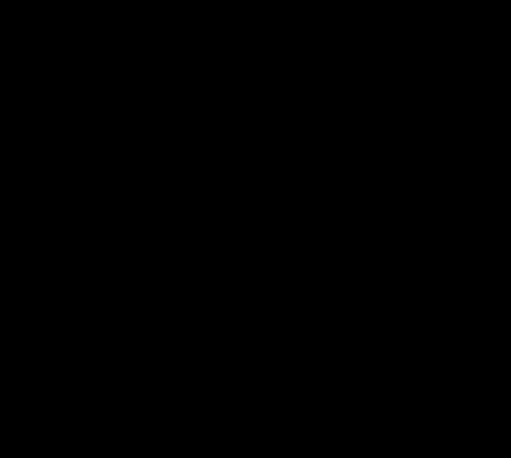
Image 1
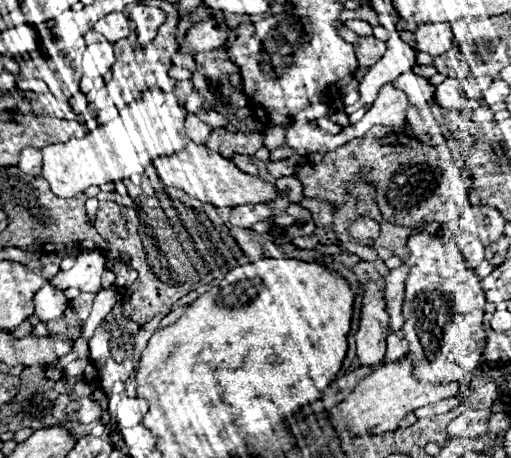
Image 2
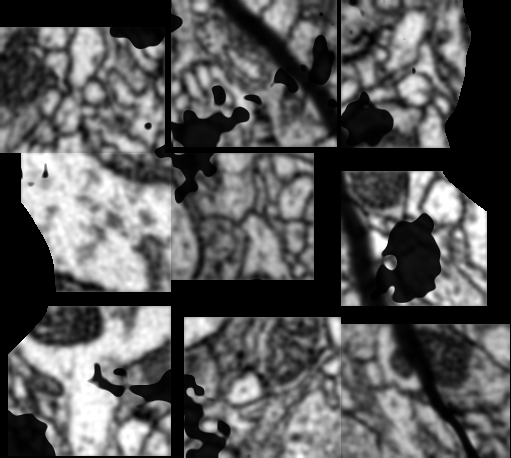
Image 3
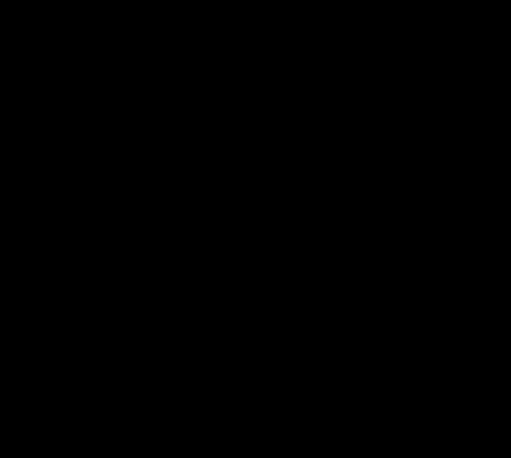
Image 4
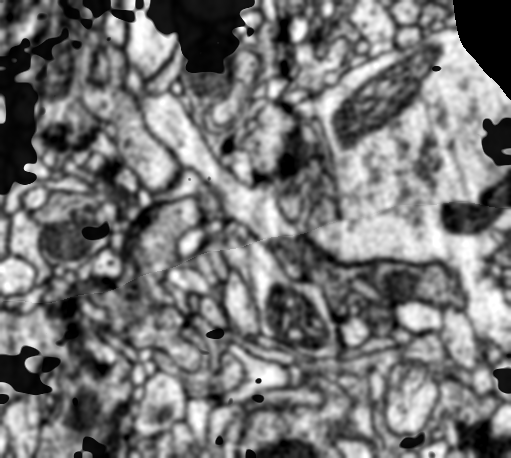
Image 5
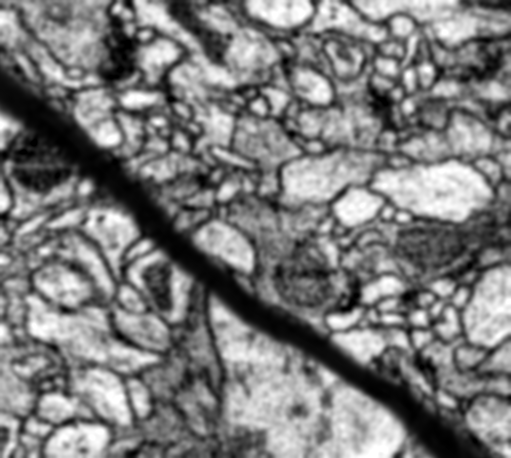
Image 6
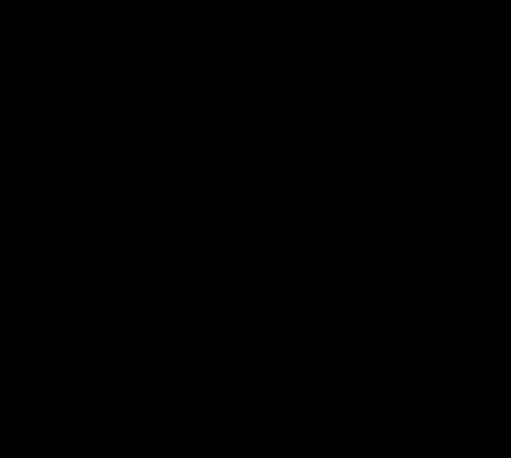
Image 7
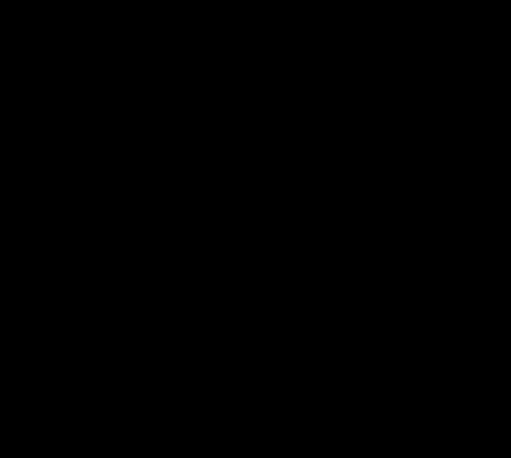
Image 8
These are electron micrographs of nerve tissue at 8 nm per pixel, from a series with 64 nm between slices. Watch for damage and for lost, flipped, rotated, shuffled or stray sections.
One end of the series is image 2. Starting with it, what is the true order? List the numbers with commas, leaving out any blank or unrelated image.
2, 6, 5, 3

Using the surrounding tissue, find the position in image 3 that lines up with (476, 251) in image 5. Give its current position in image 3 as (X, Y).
(77, 368)

